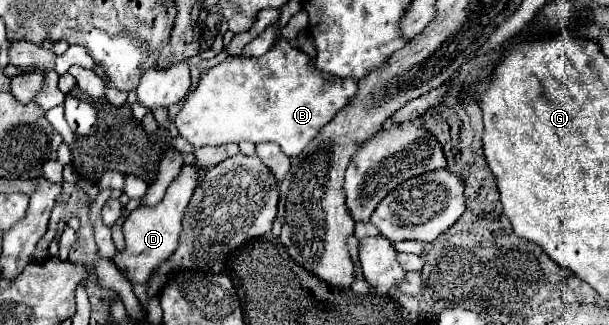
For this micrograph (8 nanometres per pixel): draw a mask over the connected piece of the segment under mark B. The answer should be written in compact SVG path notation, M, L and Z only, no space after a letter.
M280 39L264 57L236 57L212 67L186 97L174 125L194 147L218 147L240 141L258 145L272 141L278 143L288 157L298 157L316 133L356 95L356 89L358 85L352 79L324 81L318 71L310 67L306 53L294 49L286 39Z

